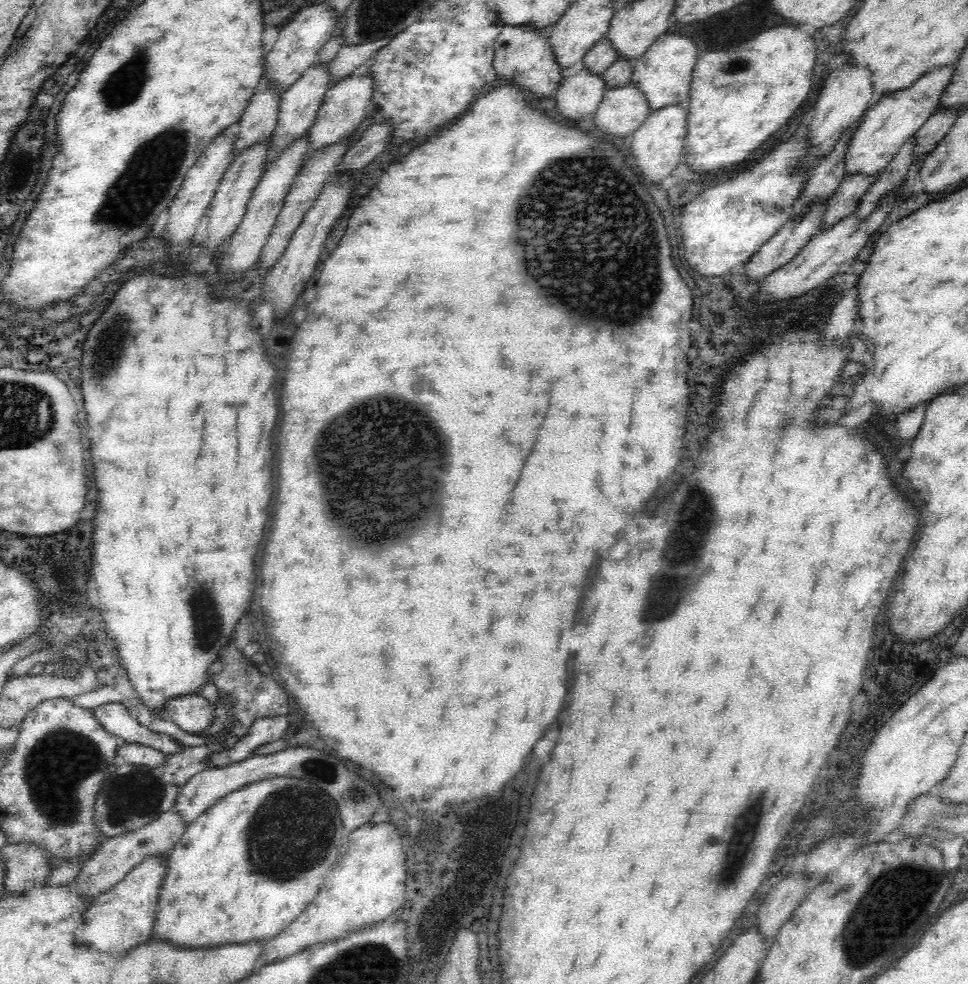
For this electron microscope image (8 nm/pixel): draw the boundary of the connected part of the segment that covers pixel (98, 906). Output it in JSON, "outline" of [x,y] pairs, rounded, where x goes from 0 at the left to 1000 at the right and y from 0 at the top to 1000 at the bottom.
{"outline":[[[151,871],[124,896],[101,911],[100,916],[87,929],[87,943],[81,947],[81,957],[89,957],[103,967],[130,967],[136,961],[155,955],[157,939],[161,937],[162,914],[173,887],[173,871]]]}

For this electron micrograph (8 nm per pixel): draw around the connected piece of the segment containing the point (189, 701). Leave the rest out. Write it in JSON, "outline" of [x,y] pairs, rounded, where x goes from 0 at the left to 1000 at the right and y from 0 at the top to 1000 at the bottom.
{"outline":[[[194,705],[193,708],[177,709],[169,717],[171,729],[190,744],[205,747],[221,732],[221,718],[209,706]]]}

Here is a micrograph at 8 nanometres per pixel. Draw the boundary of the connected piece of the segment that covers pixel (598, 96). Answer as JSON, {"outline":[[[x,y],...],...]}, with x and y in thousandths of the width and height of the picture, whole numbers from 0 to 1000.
{"outline":[[[606,69],[583,78],[572,95],[579,118],[591,124],[607,116],[615,116],[625,98],[626,89],[621,75],[614,75]]]}

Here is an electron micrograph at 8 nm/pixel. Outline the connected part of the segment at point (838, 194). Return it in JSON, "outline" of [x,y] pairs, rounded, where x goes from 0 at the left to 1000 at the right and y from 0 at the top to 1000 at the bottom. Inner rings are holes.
{"outline":[[[893,179],[873,180],[854,205],[846,236],[857,232],[866,224],[870,224],[872,220],[880,217],[884,213],[886,203],[892,200],[892,197],[903,187],[905,182],[907,181]]]}

